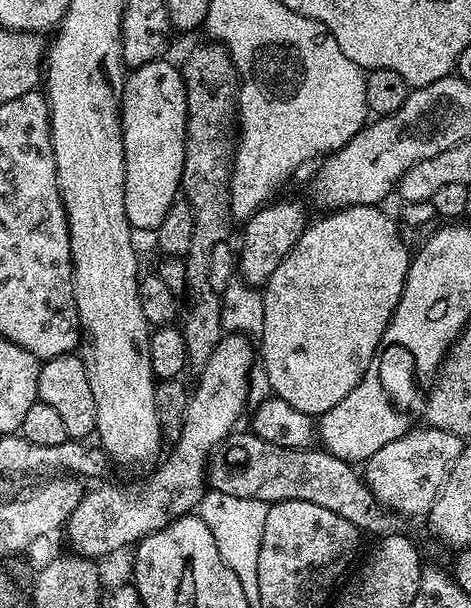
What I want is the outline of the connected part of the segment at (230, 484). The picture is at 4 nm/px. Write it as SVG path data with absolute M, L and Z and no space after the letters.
M251 430L240 431L233 431L231 436L227 436L209 459L208 484L211 491L213 488L214 491L221 492L224 496L233 496L236 500L261 500L264 506L291 500L314 502L314 506L326 506L326 510L334 510L334 514L346 518L346 522L360 529L361 533L373 532L376 538L383 538L399 529L396 527L402 523L401 517L382 507L365 484L363 475L342 458L334 458L329 452L316 446L310 448L274 446L274 442L266 442L266 438L258 438Z

